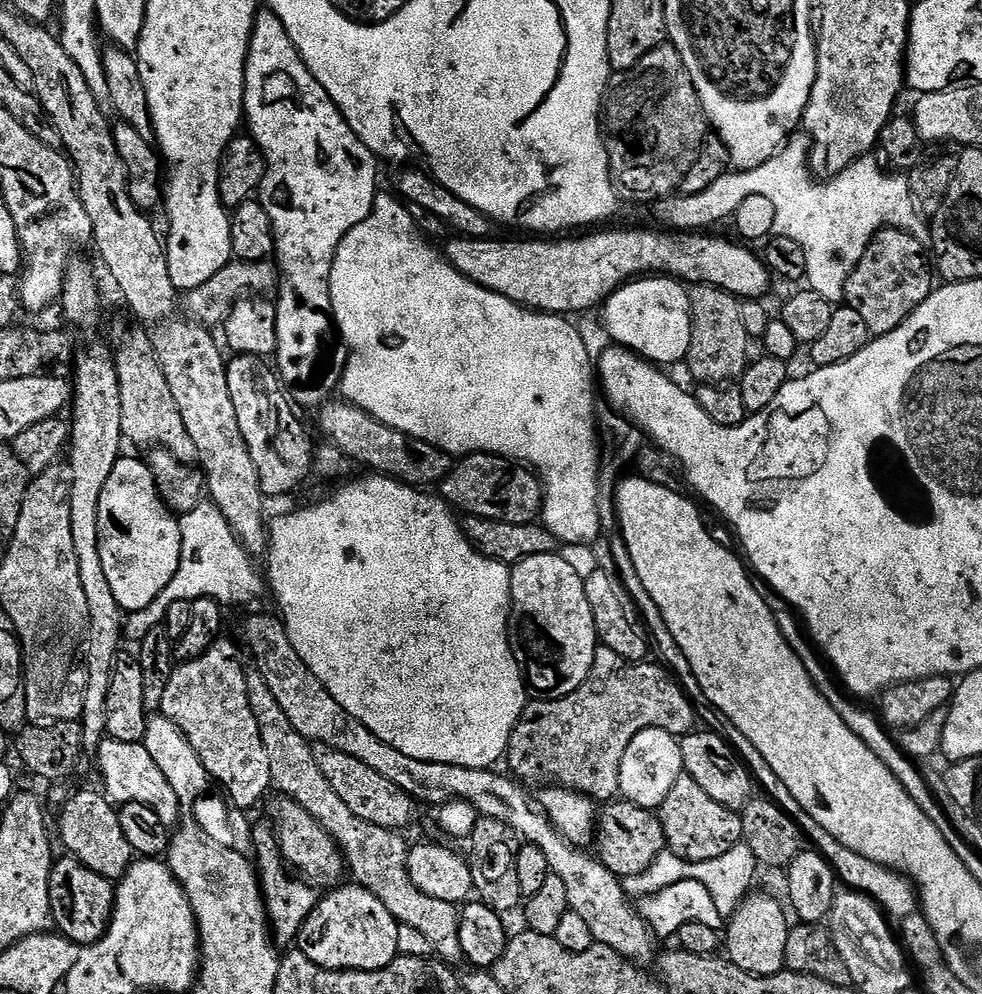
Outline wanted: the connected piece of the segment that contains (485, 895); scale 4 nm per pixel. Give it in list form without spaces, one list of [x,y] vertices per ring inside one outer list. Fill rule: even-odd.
[[[489,816],[477,819],[470,837],[472,844],[472,887],[475,895],[483,903],[488,904],[495,912],[509,914],[522,904],[520,887],[518,886],[518,850],[522,843],[521,837],[506,822],[495,820]]]

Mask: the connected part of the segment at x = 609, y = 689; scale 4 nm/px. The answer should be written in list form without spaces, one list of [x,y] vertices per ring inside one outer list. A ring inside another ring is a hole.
[[[600,646],[596,649],[594,666],[586,682],[582,682],[574,694],[566,694],[566,698],[557,700],[536,698],[533,704],[532,701],[525,703],[506,753],[506,764],[512,767],[511,775],[528,786],[538,784],[568,788],[587,796],[593,802],[615,801],[620,796],[622,758],[638,734],[659,730],[668,733],[669,737],[681,738],[697,727],[698,712],[692,709],[694,704],[688,693],[667,667],[652,663],[627,660],[614,654],[614,650]]]

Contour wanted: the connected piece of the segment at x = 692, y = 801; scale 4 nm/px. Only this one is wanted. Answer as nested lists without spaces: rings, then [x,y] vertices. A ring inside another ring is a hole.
[[[687,774],[676,779],[670,794],[666,794],[660,804],[658,815],[667,851],[690,862],[710,862],[710,858],[722,858],[726,850],[734,850],[734,846],[742,843],[744,838],[740,812],[732,811],[710,798]]]

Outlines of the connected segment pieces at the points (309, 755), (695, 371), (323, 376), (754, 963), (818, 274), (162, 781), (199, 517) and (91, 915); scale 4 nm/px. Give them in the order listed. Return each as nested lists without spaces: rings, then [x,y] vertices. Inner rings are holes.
[[[252,670],[247,673],[246,690],[250,698],[250,710],[254,710],[254,718],[260,727],[262,746],[266,746],[266,758],[270,758],[272,788],[279,795],[289,796],[291,800],[298,802],[298,806],[302,806],[302,810],[306,810],[306,814],[314,817],[329,832],[341,852],[344,853],[346,868],[352,876],[351,879],[361,888],[370,890],[374,894],[374,898],[378,898],[382,902],[382,906],[386,906],[386,910],[390,910],[390,914],[394,914],[396,921],[416,930],[418,934],[422,934],[422,938],[426,938],[426,941],[430,942],[433,953],[443,963],[456,966],[459,960],[463,961],[465,955],[460,937],[460,908],[450,902],[442,902],[442,898],[430,898],[430,894],[422,894],[422,890],[418,890],[418,886],[414,886],[414,882],[410,882],[409,841],[404,841],[400,837],[403,835],[399,831],[374,826],[374,822],[366,822],[366,818],[358,818],[350,810],[350,806],[346,806],[346,802],[342,802],[342,798],[338,798],[338,794],[334,794],[334,786],[330,786],[330,782],[326,782],[322,770],[318,770],[313,745],[305,736],[298,734],[294,730],[294,726],[290,726],[290,718],[286,718],[286,714],[282,714],[282,706],[278,706],[278,702],[274,702],[274,694],[270,694],[270,686],[266,686],[266,678],[262,678],[260,672]]]
[[[713,284],[691,285],[688,293],[692,303],[692,333],[686,367],[700,384],[728,384],[739,381],[750,363],[750,337],[742,326],[741,301]]]
[[[267,10],[256,13],[252,37],[248,43],[244,71],[244,120],[246,128],[248,124],[247,131],[260,147],[260,152],[268,163],[260,183],[258,201],[272,223],[275,240],[274,263],[278,269],[280,297],[275,297],[274,300],[278,351],[274,364],[283,387],[289,393],[296,392],[297,405],[300,403],[320,406],[329,399],[330,394],[339,389],[346,363],[346,352],[338,339],[338,329],[332,317],[330,270],[342,238],[372,212],[378,195],[378,157],[364,145],[358,134],[354,134],[354,130],[350,130],[346,118],[342,118],[330,94],[322,90],[314,74],[310,74],[306,62],[302,62],[282,22]]]
[[[749,895],[727,921],[726,956],[735,966],[740,966],[742,970],[750,971],[754,975],[777,975],[785,971],[784,959],[786,958],[786,938],[790,927],[790,916],[785,905],[783,903],[780,905],[774,897],[756,895]]]
[[[793,134],[788,137],[787,144],[780,149],[779,153],[774,157],[770,158],[770,162],[762,162],[762,166],[757,168],[746,168],[743,170],[732,170],[729,171],[724,176],[718,178],[712,186],[706,188],[701,193],[698,194],[686,194],[677,195],[675,198],[665,198],[662,200],[655,201],[654,209],[656,208],[656,218],[662,223],[665,229],[675,230],[680,234],[696,234],[701,230],[712,230],[715,224],[720,224],[724,219],[735,217],[738,206],[742,201],[747,198],[750,194],[762,194],[762,198],[766,198],[774,206],[774,233],[778,236],[785,236],[786,238],[794,238],[794,242],[798,242],[798,246],[802,246],[802,251],[806,253],[806,284],[809,289],[816,291],[826,298],[826,302],[832,304],[833,306],[839,305],[844,299],[844,287],[846,282],[850,278],[852,271],[858,266],[858,262],[862,258],[862,254],[866,254],[866,250],[872,244],[872,239],[876,237],[877,232],[881,228],[897,228],[903,232],[908,232],[912,236],[916,236],[921,242],[927,241],[930,236],[930,228],[926,223],[925,217],[921,216],[919,212],[916,211],[916,203],[914,198],[910,194],[910,186],[908,185],[907,179],[903,175],[897,174],[892,170],[885,170],[880,167],[879,163],[872,158],[861,158],[853,162],[846,170],[842,170],[837,176],[825,179],[823,182],[817,182],[814,179],[814,173],[810,167],[810,153],[812,150],[812,141],[808,139],[807,135],[804,134]]]
[[[105,738],[99,748],[95,749],[94,756],[100,763],[100,780],[104,783],[102,792],[113,805],[141,804],[150,806],[158,818],[170,830],[175,829],[180,823],[180,799],[174,794],[174,788],[170,782],[166,782],[166,776],[150,758],[150,750],[146,750],[143,742],[118,742]]]
[[[201,502],[198,507],[179,517],[182,530],[182,554],[178,562],[178,570],[174,578],[170,578],[170,586],[137,612],[127,613],[123,617],[125,641],[138,642],[152,628],[159,628],[164,623],[166,610],[179,600],[197,600],[210,598],[217,600],[221,606],[228,604],[248,604],[256,600],[264,592],[264,582],[256,570],[257,561],[248,555],[238,542],[230,522],[222,516],[222,510],[211,502]]]
[[[75,856],[57,859],[50,874],[50,910],[55,931],[73,944],[96,944],[106,934],[116,901],[113,881],[88,869]]]

